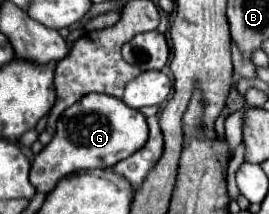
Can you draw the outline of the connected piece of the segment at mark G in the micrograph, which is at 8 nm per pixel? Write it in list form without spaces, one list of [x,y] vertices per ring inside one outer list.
[[[89,93],[73,107],[65,109],[57,121],[57,133],[51,143],[35,155],[31,163],[31,183],[37,191],[49,193],[57,181],[69,173],[81,169],[113,167],[139,151],[149,137],[145,115],[137,109],[127,107],[121,99],[105,93]]]

